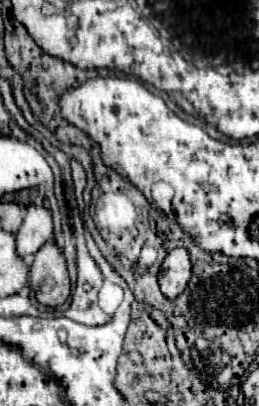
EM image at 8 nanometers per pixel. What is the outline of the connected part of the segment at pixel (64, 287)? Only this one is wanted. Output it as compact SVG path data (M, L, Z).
M46 243L36 255L28 275L28 287L34 291L38 303L58 307L70 297L70 279L62 251L56 243Z

